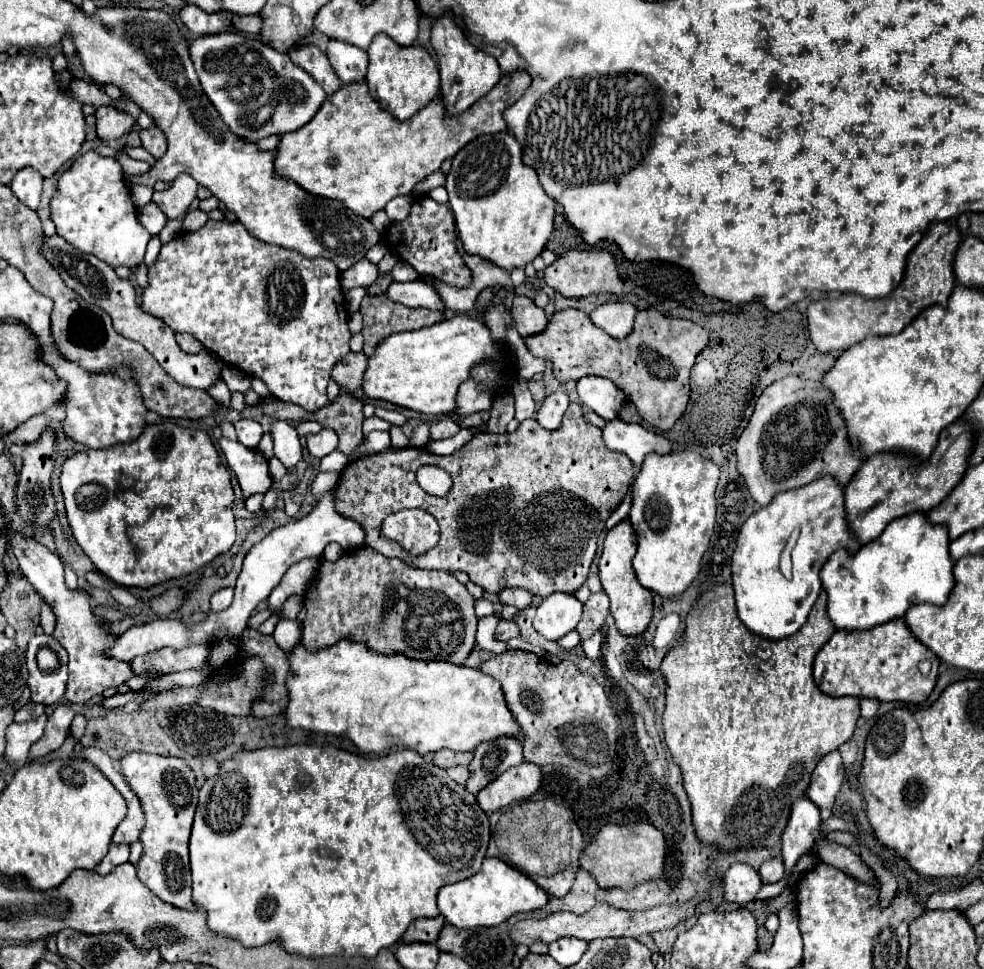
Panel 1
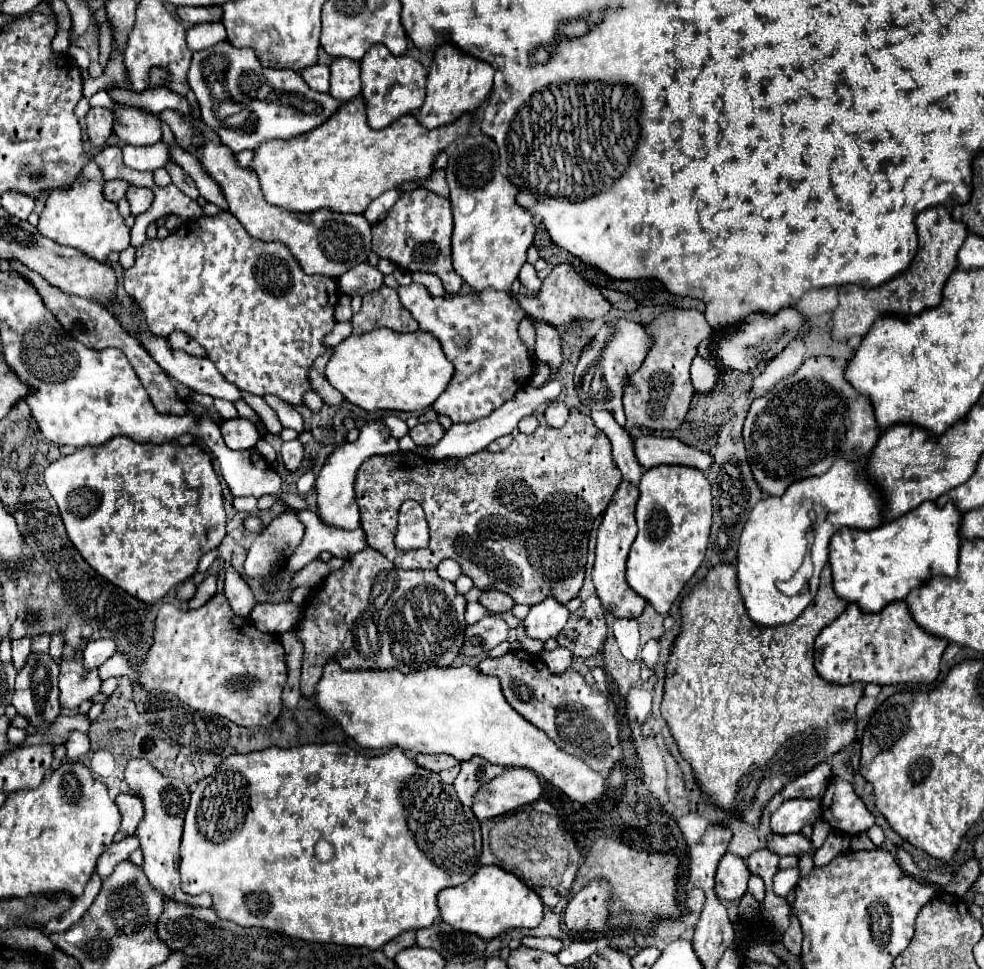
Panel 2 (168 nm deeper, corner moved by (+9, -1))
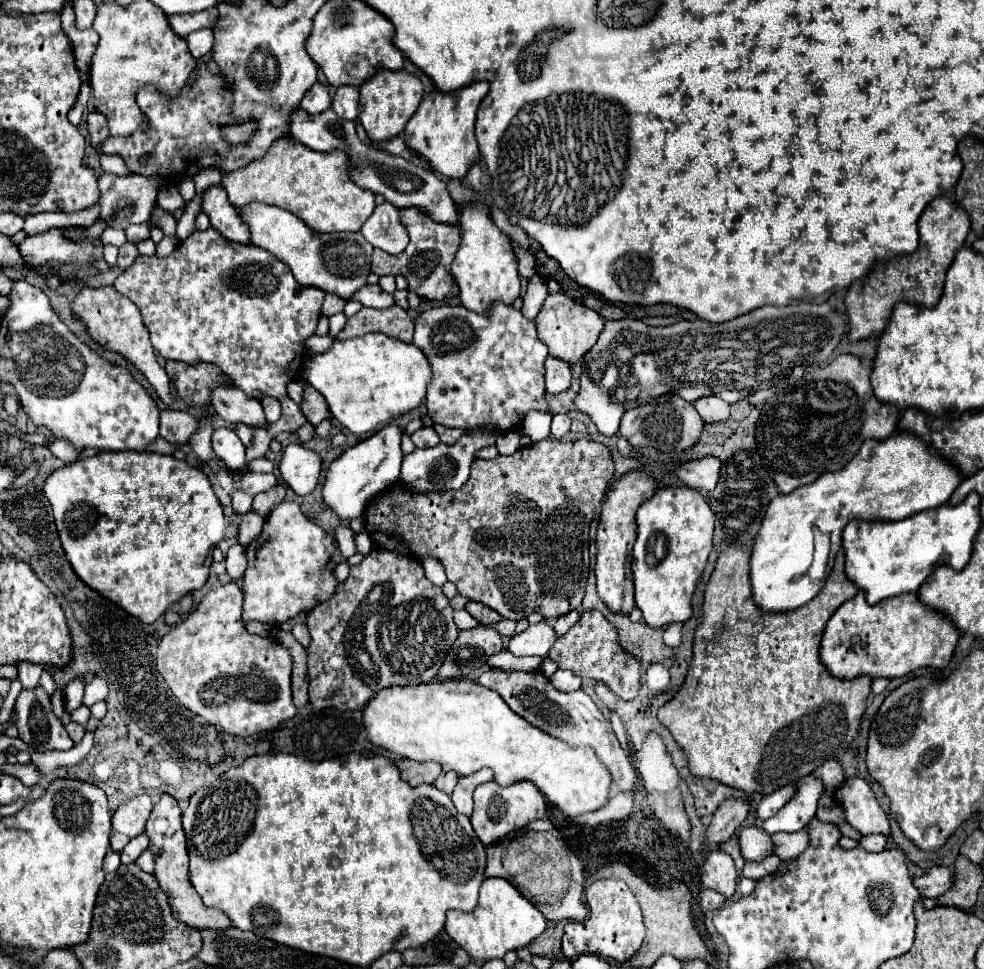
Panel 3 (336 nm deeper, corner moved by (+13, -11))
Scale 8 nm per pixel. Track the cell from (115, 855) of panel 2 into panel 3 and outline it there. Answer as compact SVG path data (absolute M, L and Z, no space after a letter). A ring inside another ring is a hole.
M141 833L141 835L135 837L129 845L125 845L125 849L121 851L121 861L123 861L123 863L135 861L135 859L147 849L147 845L149 845L149 837L147 837L147 833Z

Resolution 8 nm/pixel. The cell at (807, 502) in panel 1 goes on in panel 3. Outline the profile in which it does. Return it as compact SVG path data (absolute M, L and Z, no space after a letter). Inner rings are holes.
M895 431L887 439L867 439L861 451L843 469L823 473L815 483L797 487L769 503L751 555L755 603L765 611L781 613L809 603L819 593L823 587L821 581L817 581L817 589L785 589L793 587L791 581L807 575L813 557L813 527L831 533L829 563L833 563L843 529L851 519L907 519L913 513L947 503L961 481L961 471L913 433Z

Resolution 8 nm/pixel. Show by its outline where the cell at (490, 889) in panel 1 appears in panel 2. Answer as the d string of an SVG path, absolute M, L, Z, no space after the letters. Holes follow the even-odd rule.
M481 865L477 873L457 887L447 887L437 895L441 919L453 929L479 937L499 937L509 927L537 927L543 919L543 901L523 881L497 865Z

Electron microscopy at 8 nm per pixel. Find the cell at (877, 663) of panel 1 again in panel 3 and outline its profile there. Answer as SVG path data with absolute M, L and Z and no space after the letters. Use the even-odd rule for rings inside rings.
M859 591L853 599L845 601L829 619L825 627L825 635L821 641L821 659L827 665L827 669L839 677L839 679L855 679L861 675L875 677L903 677L915 669L921 667L945 667L955 651L959 631L951 619L927 605L923 605L917 597L917 593L903 593L899 597L883 599L883 603L867 605L865 591Z

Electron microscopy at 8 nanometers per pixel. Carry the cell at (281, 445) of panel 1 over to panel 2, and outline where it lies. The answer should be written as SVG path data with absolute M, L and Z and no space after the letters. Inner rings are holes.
M299 439L285 441L281 445L281 459L303 459L303 445L299 443Z

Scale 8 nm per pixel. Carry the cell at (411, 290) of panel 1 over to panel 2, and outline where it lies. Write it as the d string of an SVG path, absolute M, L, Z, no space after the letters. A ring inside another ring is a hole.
M411 283L407 287L397 287L399 301L403 307L417 319L421 331L433 333L447 355L447 359L455 367L455 377L451 379L449 387L437 397L433 409L439 415L447 415L453 423L469 423L481 417L487 417L491 411L501 407L505 401L509 401L517 389L529 383L529 377L533 373L533 361L529 361L527 347L521 343L517 335L517 325L525 317L523 309L509 297L505 291L481 291L471 293L463 297L433 297L423 285Z

